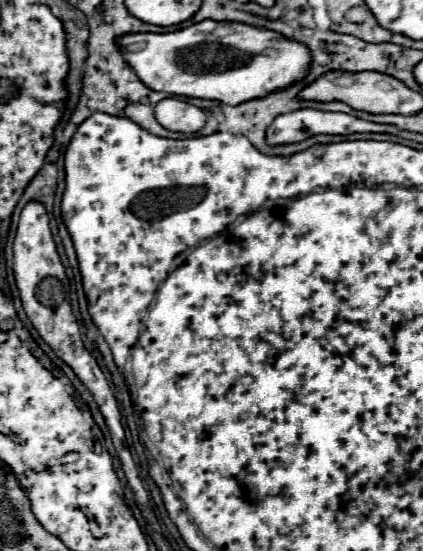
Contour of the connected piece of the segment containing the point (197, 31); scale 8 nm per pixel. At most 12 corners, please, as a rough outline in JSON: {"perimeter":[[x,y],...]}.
{"perimeter":[[200,21],[126,33],[148,89],[240,105],[302,79],[304,45]]}

